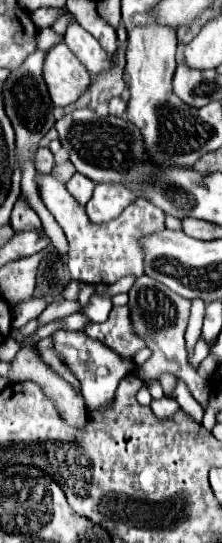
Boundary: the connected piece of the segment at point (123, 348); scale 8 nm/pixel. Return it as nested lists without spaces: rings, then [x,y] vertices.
[[[113,306],[109,318],[101,324],[89,322],[83,332],[109,346],[113,352],[117,352],[125,360],[133,360],[133,356],[145,348],[145,342],[133,332],[133,324],[129,318],[129,308],[127,306]]]

